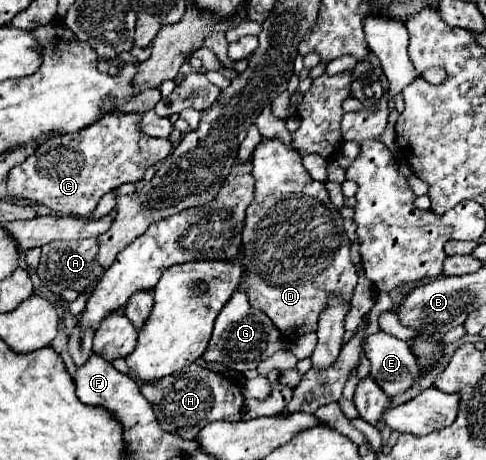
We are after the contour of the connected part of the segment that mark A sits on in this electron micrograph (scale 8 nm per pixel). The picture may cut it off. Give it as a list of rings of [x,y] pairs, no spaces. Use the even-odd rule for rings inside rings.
[[[76,239],[76,241],[54,241],[52,245],[42,247],[42,259],[38,267],[38,277],[42,285],[52,293],[62,293],[64,289],[74,289],[82,293],[92,283],[98,283],[104,275],[104,267],[98,265],[96,253],[98,253],[98,239]],[[60,245],[60,249],[56,249]]]

